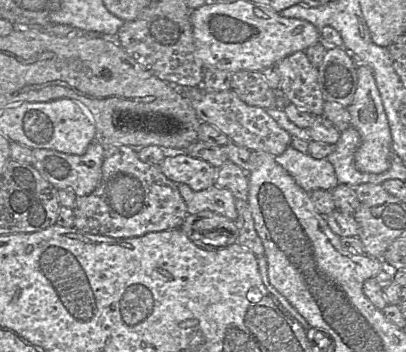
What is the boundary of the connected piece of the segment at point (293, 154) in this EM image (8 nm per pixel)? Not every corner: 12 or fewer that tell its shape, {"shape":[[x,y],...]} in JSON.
{"shape":[[290,145],[275,161],[308,193],[338,185],[327,158]]}

